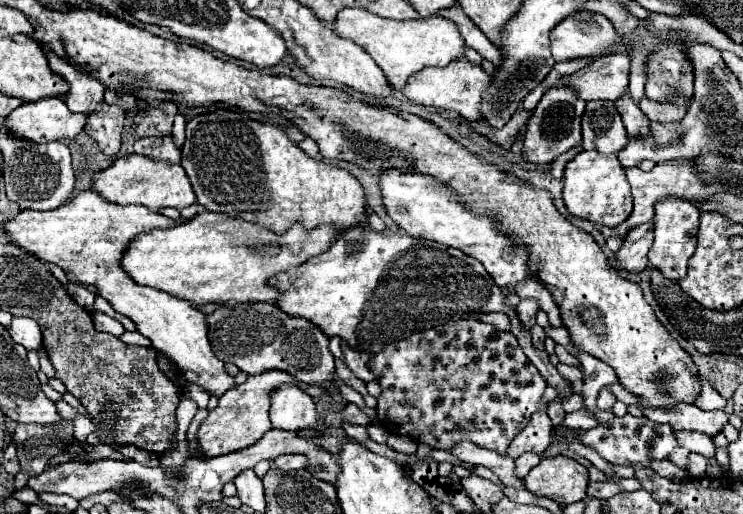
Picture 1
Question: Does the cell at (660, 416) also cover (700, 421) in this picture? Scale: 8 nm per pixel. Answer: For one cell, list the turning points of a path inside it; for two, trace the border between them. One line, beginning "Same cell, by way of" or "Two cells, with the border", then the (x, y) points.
Same cell, by way of (680, 418)

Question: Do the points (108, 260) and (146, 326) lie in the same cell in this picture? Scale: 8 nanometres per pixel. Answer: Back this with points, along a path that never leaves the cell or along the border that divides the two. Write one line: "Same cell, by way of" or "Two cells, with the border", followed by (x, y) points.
Same cell, by way of (148, 315)

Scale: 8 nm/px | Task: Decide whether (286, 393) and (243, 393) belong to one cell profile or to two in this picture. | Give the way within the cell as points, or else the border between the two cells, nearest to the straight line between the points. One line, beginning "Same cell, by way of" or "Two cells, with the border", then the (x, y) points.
Two cells, with the border (273, 427), (269, 417), (270, 394), (280, 384), (297, 384), (314, 399)

